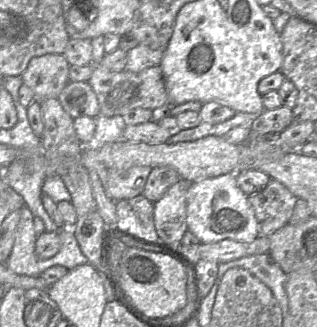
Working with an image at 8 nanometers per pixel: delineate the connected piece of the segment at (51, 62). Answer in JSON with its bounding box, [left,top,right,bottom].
[20,54,69,100]

